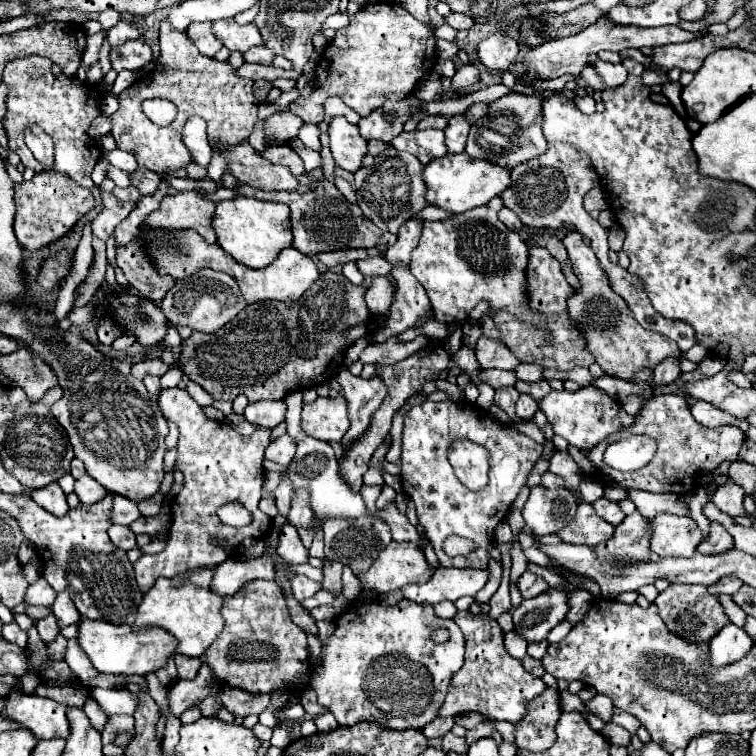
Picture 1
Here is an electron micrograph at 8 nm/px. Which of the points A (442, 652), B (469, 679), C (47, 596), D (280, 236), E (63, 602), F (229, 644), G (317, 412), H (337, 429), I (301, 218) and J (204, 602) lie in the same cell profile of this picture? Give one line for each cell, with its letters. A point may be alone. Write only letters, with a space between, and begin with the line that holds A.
A
B
C
D
E
F
G H
I
J

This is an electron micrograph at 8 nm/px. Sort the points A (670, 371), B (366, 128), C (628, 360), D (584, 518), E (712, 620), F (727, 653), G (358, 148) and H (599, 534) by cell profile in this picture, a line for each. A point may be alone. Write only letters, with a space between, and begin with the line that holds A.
A
B
C
D H
E
F
G

